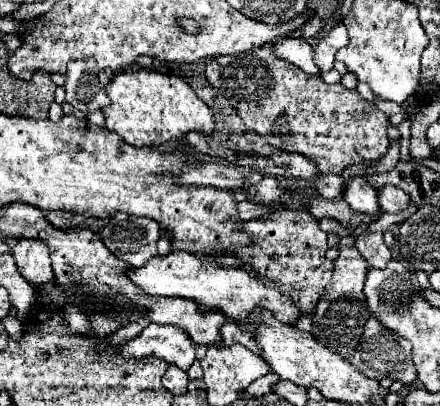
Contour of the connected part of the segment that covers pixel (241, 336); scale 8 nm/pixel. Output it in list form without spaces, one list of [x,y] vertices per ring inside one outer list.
[[[227,321],[227,323],[223,325],[223,329],[221,329],[221,343],[219,343],[219,345],[221,345],[221,347],[229,347],[229,345],[233,345],[233,343],[241,343],[241,345],[245,345],[247,349],[259,353],[259,347],[257,347],[255,339],[251,337],[251,333],[245,331],[245,329],[241,329],[239,325]]]

